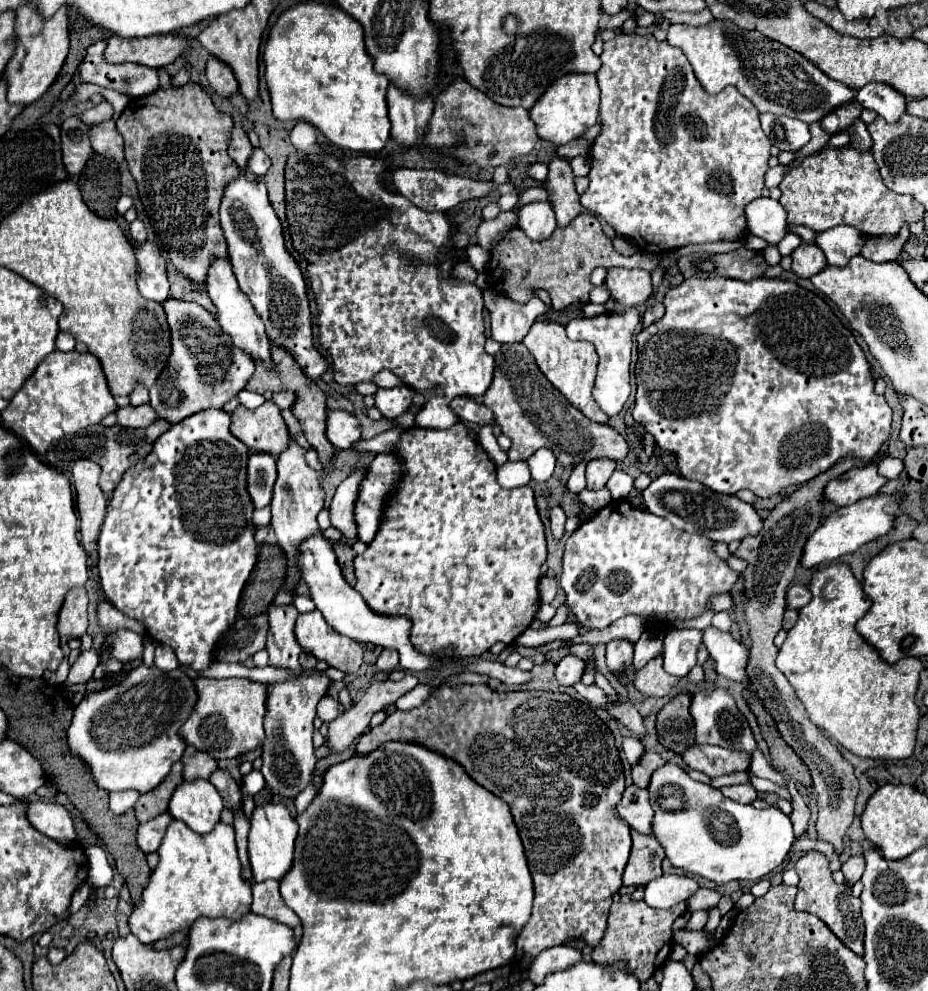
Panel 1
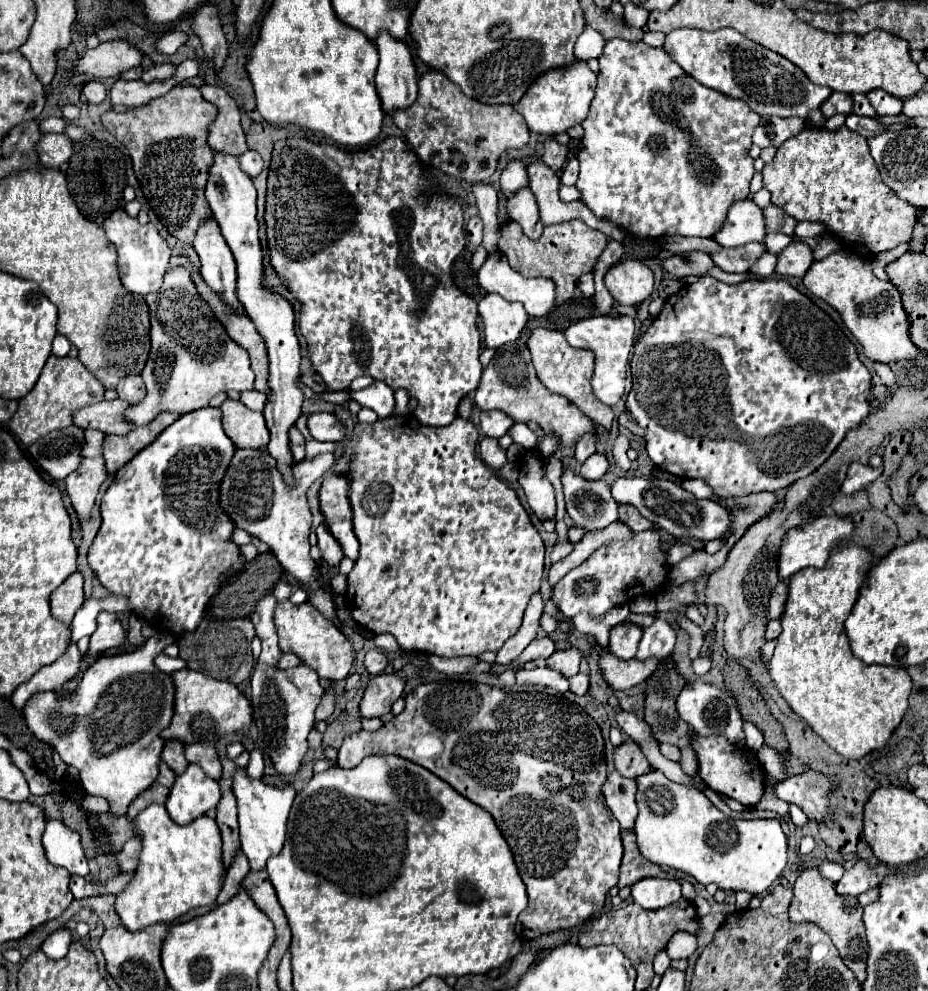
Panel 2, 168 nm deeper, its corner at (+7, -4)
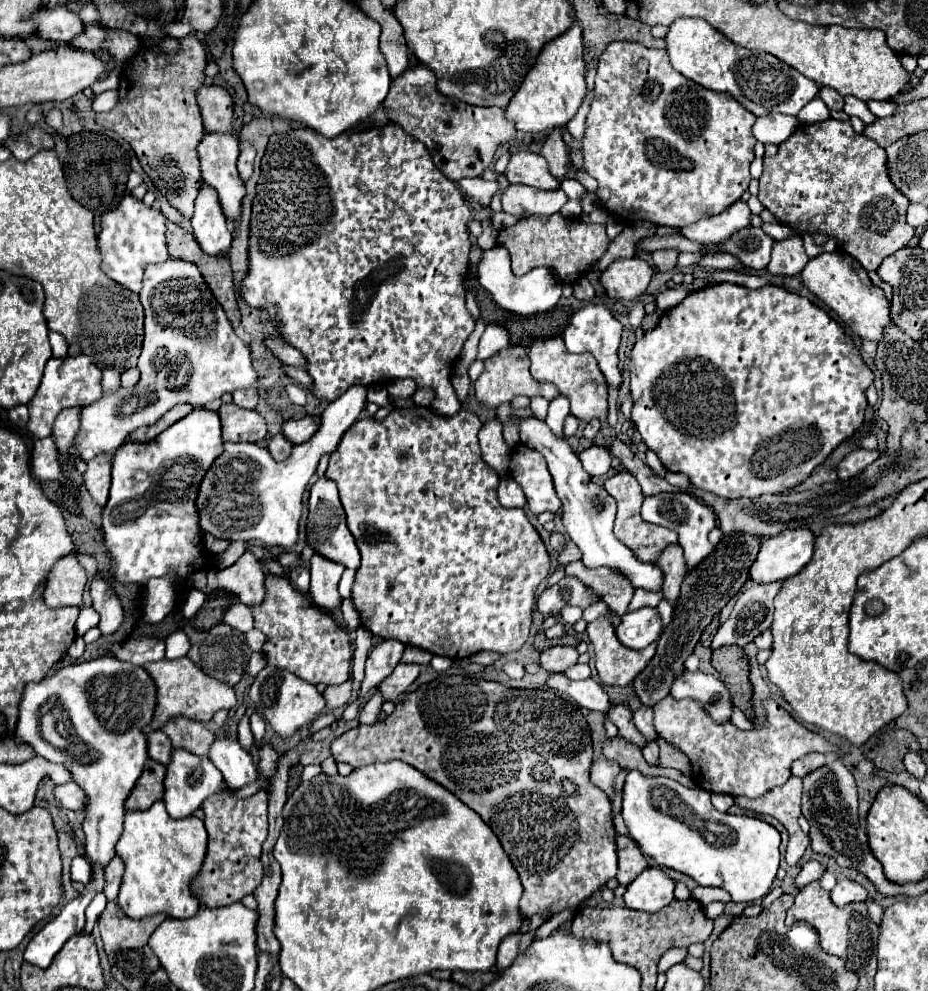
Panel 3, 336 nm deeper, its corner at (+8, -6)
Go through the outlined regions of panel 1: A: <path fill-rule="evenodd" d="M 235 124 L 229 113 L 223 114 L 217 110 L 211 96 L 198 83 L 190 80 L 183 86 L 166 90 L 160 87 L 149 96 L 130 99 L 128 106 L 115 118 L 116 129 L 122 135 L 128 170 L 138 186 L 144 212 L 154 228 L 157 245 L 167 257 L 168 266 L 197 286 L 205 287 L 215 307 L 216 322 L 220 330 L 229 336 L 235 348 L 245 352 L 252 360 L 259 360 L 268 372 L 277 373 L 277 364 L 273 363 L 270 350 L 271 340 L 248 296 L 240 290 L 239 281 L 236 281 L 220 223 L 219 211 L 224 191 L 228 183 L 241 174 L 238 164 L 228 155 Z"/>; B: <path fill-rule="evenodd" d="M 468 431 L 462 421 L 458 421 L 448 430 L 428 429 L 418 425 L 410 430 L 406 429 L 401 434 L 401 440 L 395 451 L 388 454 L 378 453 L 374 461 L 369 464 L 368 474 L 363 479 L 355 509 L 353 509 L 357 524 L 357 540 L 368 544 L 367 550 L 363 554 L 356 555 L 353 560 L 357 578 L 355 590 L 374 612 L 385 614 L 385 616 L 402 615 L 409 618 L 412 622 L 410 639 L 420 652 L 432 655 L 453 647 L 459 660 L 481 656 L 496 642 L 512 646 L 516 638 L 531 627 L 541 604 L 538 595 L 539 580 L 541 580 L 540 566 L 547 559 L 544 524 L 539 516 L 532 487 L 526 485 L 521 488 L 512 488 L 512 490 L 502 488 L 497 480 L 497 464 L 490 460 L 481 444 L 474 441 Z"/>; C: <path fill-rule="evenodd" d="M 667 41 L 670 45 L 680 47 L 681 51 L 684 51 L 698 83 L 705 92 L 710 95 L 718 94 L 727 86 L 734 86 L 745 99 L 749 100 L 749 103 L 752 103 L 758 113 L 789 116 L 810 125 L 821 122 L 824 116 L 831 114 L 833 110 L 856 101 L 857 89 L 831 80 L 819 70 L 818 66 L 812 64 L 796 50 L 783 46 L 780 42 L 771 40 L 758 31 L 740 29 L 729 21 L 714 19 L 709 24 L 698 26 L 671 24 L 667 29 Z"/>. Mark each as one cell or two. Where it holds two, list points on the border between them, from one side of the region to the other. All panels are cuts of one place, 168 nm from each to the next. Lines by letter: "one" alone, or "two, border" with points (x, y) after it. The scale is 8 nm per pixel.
A: two, border (228, 257), (216, 257), (209, 264), (205, 286)
B: two, border (395, 450), (403, 462), (404, 474), (369, 544)
C: one

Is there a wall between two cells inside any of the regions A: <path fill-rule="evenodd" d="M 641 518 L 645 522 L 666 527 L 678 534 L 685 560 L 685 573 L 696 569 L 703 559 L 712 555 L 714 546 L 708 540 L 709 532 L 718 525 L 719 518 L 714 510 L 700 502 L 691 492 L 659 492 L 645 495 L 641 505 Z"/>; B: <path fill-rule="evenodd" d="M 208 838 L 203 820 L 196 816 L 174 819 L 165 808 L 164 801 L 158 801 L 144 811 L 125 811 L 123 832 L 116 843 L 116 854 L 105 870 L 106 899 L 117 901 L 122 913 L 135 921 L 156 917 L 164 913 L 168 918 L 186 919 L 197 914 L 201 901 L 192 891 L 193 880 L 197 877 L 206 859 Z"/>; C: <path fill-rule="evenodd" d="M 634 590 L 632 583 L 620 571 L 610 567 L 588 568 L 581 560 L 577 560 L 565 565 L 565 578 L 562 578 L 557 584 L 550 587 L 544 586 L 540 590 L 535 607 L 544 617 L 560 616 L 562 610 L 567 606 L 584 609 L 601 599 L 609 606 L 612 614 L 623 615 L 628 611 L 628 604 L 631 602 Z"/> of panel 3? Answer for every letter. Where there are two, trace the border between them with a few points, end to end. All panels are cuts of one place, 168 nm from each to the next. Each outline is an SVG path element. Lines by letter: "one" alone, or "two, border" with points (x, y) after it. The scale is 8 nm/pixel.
A: one
B: two, border (117, 855), (124, 863), (124, 871), (121, 884), (114, 898), (115, 900)
C: two, border (565, 575), (576, 576), (587, 585), (590, 585), (600, 598)

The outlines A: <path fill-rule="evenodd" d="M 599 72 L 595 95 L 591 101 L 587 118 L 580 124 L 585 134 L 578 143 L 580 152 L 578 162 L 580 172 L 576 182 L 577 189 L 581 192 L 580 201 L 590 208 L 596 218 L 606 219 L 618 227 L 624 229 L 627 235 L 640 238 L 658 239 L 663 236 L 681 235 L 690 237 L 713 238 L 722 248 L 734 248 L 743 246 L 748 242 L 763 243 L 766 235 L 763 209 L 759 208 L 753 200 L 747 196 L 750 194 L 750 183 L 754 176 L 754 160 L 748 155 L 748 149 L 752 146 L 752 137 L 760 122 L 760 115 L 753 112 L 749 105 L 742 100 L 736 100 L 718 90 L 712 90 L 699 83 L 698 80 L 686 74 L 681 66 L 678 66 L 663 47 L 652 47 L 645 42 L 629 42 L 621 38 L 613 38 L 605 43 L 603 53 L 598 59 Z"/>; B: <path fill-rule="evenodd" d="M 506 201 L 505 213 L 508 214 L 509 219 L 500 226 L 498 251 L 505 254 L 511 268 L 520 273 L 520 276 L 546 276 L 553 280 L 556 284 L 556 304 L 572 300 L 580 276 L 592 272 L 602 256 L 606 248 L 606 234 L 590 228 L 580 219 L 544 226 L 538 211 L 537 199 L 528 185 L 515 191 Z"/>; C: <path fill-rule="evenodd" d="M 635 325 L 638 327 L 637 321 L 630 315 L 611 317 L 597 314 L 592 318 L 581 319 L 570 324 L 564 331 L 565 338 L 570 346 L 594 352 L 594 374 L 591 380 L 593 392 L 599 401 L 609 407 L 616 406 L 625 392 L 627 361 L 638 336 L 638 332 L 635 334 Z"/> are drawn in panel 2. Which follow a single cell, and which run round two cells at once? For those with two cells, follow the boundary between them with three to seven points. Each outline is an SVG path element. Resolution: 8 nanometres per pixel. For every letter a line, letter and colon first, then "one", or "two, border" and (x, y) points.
A: two, border (747, 198), (737, 199), (728, 208), (727, 215), (720, 229), (711, 237)
B: two, border (509, 218), (512, 218), (530, 238), (536, 238), (544, 226)
C: one

